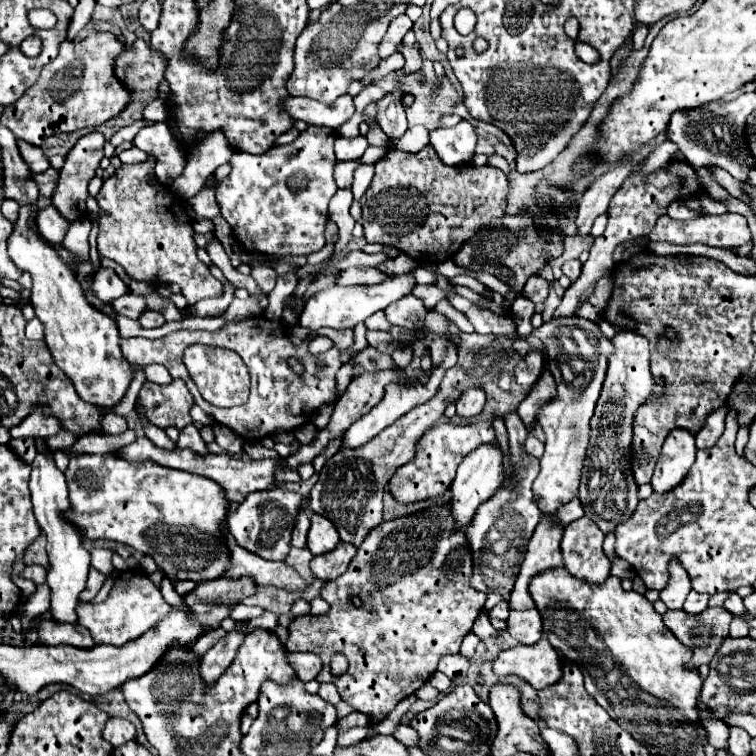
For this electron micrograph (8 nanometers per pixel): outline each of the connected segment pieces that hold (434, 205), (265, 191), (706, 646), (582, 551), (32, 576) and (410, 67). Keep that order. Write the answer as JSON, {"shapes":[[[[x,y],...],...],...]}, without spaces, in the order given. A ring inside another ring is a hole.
{"shapes":[[[[429,145],[417,155],[395,149],[389,151],[391,153],[375,163],[375,177],[361,197],[361,225],[367,243],[397,247],[417,261],[423,261],[423,255],[431,255],[431,249],[455,255],[455,251],[491,219],[504,216],[507,177],[501,169],[475,165],[451,167],[439,161]],[[415,219],[419,219],[419,223],[415,223]]],[[[309,127],[293,143],[277,145],[263,155],[247,155],[241,151],[233,153],[229,161],[231,173],[217,187],[217,201],[221,205],[221,215],[231,225],[237,243],[247,253],[263,253],[273,257],[285,257],[285,255],[307,257],[325,245],[325,225],[329,219],[327,203],[337,191],[333,179],[333,167],[335,167],[333,141],[335,141],[335,131],[327,127],[325,129]]],[[[709,607],[693,617],[683,613],[681,609],[667,611],[663,615],[663,621],[669,631],[693,651],[691,667],[699,667],[713,659],[723,639],[729,635],[731,619],[731,613],[723,607]]],[[[581,517],[565,527],[561,555],[569,575],[595,585],[601,585],[611,575],[611,561],[603,553],[603,539],[603,531],[589,517]]],[[[27,565],[27,567],[23,569],[21,577],[33,581],[35,585],[43,585],[43,583],[45,583],[45,573],[47,573],[45,567],[39,567],[39,565]]],[[[399,43],[399,45],[397,45],[397,53],[401,53],[401,55],[403,55],[403,59],[405,59],[405,65],[395,73],[395,75],[397,75],[397,81],[403,81],[403,77],[405,77],[405,75],[415,73],[415,71],[419,71],[419,69],[421,69],[423,59],[421,59],[421,53],[419,53],[419,49],[417,49],[415,45]]]]}

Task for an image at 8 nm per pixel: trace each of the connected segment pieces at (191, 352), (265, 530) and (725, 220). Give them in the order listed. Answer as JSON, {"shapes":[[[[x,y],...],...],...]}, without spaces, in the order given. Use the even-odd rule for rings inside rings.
{"shapes":[[[[191,345],[185,355],[183,363],[195,381],[201,397],[215,405],[215,407],[235,407],[243,405],[249,397],[249,373],[243,363],[243,359],[231,351],[231,349],[221,349],[221,347],[209,347],[209,345]]],[[[273,487],[267,491],[249,493],[247,499],[227,517],[227,531],[247,551],[269,561],[285,561],[291,549],[291,531],[305,501],[307,497],[293,493],[285,487]]],[[[725,213],[725,215],[707,215],[707,217],[695,217],[691,221],[675,221],[667,215],[663,215],[653,231],[649,233],[651,241],[669,241],[677,245],[689,245],[689,243],[703,243],[711,247],[721,247],[721,249],[733,249],[741,247],[751,241],[751,231],[747,227],[747,219],[737,213]]]]}

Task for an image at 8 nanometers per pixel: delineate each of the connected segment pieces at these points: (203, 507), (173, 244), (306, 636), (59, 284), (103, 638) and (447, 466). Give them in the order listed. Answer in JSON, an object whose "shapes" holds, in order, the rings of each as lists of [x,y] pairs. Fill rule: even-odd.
{"shapes":[[[[113,453],[71,457],[65,477],[71,491],[71,511],[67,513],[67,519],[71,519],[71,523],[75,523],[85,537],[113,539],[151,555],[157,567],[173,583],[185,579],[193,583],[215,581],[227,571],[231,551],[227,551],[227,539],[225,533],[221,533],[221,525],[227,517],[229,501],[223,495],[223,487],[211,483],[211,479],[159,467],[157,463],[127,463]]],[[[149,157],[145,163],[123,165],[113,177],[103,181],[97,195],[101,207],[97,237],[99,257],[117,261],[135,281],[147,281],[151,285],[177,283],[187,299],[187,307],[203,297],[221,297],[223,283],[209,273],[209,267],[201,263],[195,253],[193,227],[185,215],[183,201],[167,189],[157,191],[149,185],[153,167],[155,159]]],[[[449,505],[431,507],[423,513],[385,521],[375,527],[359,545],[349,569],[335,581],[329,581],[321,591],[321,597],[331,605],[329,613],[319,617],[303,615],[289,625],[287,649],[319,655],[323,669],[319,671],[317,681],[337,685],[341,701],[361,713],[373,715],[371,725],[379,723],[399,701],[413,695],[425,681],[429,681],[443,655],[459,653],[463,637],[471,631],[487,599],[483,593],[469,587],[471,549],[465,545],[465,531],[451,533],[453,519]],[[453,543],[463,543],[463,547],[453,549]],[[353,595],[363,599],[361,607],[351,603]],[[335,653],[343,653],[349,659],[349,669],[341,677],[333,677],[329,671],[329,661]]],[[[31,205],[19,209],[19,221],[13,235],[9,237],[9,257],[21,269],[31,273],[31,305],[45,325],[45,343],[55,357],[57,367],[71,379],[77,395],[97,407],[115,407],[127,393],[133,379],[131,365],[123,359],[119,347],[119,331],[111,317],[103,315],[83,295],[83,289],[69,267],[61,261],[57,251],[39,235],[31,233],[27,219],[31,215]]],[[[123,571],[117,575],[113,589],[109,591],[109,597],[99,603],[79,603],[77,615],[79,625],[87,627],[91,631],[91,637],[95,643],[111,643],[111,645],[123,645],[127,641],[133,641],[141,637],[145,631],[149,631],[155,623],[159,623],[165,615],[169,615],[171,605],[163,599],[159,585],[155,585],[147,575],[135,573],[135,571]]],[[[439,423],[425,431],[425,435],[417,441],[415,459],[399,467],[389,483],[389,493],[401,505],[411,505],[417,501],[441,497],[455,479],[455,471],[465,455],[475,451],[479,445],[491,443],[495,445],[495,431],[491,423],[473,423],[473,425],[453,425],[453,423]]]]}

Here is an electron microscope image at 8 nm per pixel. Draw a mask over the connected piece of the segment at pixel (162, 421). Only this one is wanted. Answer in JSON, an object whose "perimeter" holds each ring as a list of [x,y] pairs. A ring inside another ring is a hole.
{"perimeter":[[[175,379],[171,385],[155,385],[147,381],[141,387],[139,403],[149,421],[161,429],[167,429],[169,425],[183,429],[191,423],[189,409],[193,407],[193,397],[181,379]]]}

